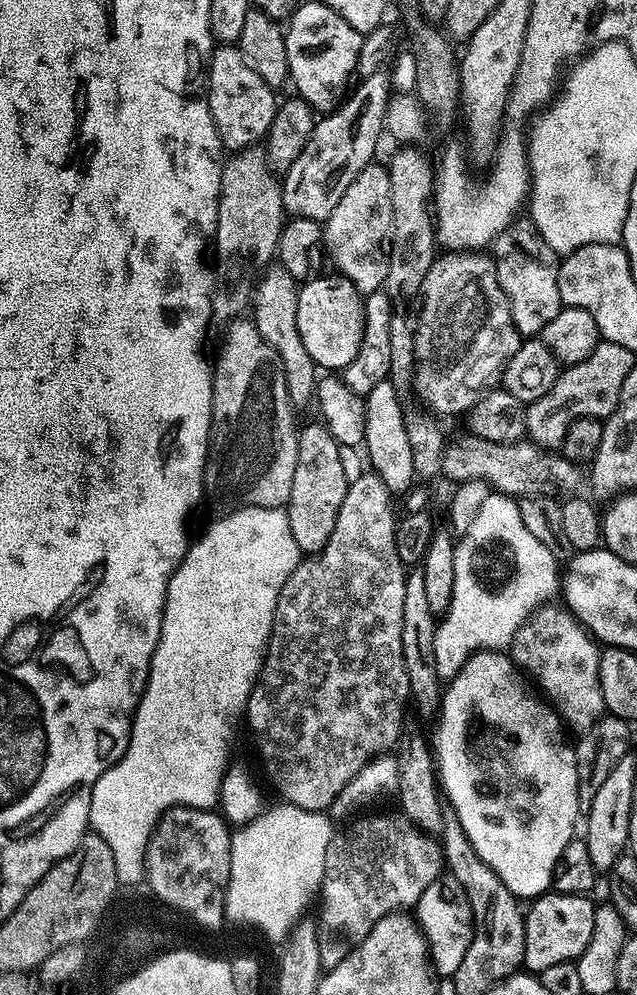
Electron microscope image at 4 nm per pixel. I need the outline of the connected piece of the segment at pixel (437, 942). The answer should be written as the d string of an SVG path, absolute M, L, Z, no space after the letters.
M441 874L437 880L430 882L430 886L422 890L422 898L418 898L414 919L428 945L428 959L435 975L451 978L462 963L462 958L466 958L466 950L470 950L472 941L472 911L466 890L462 890L462 882L447 874Z

